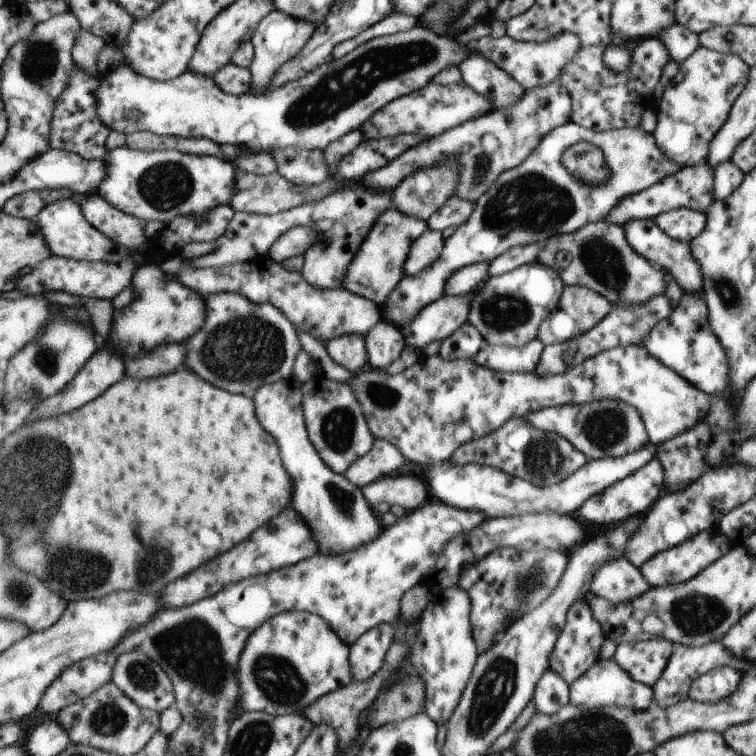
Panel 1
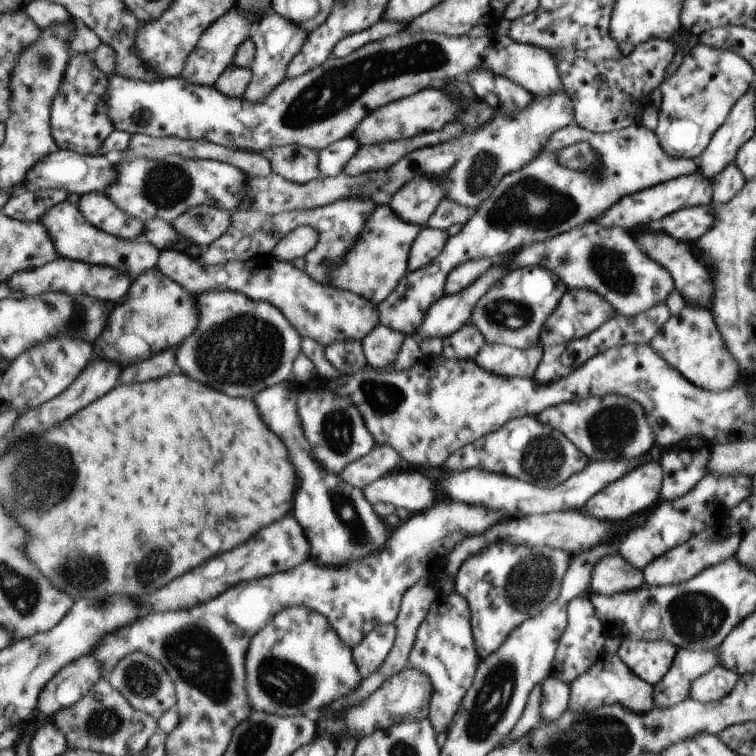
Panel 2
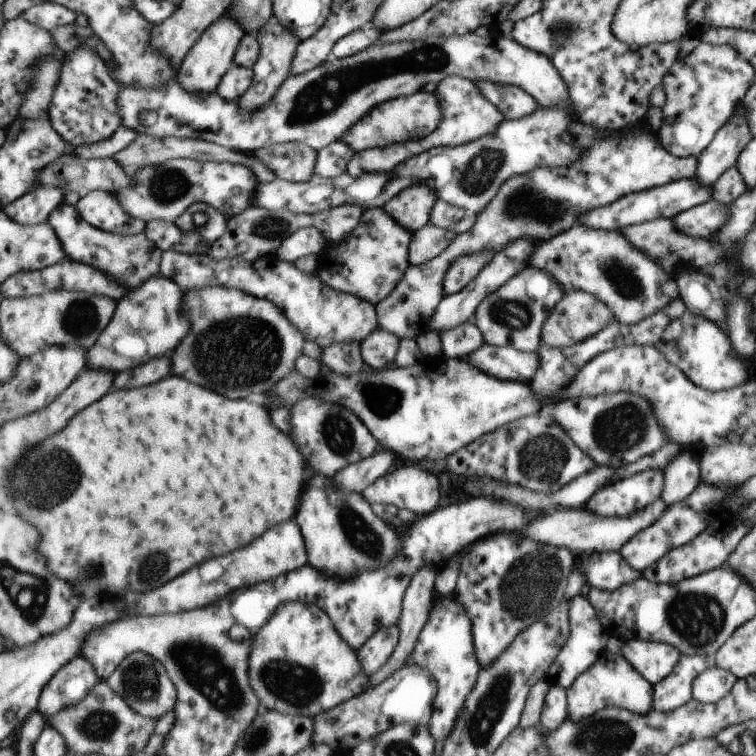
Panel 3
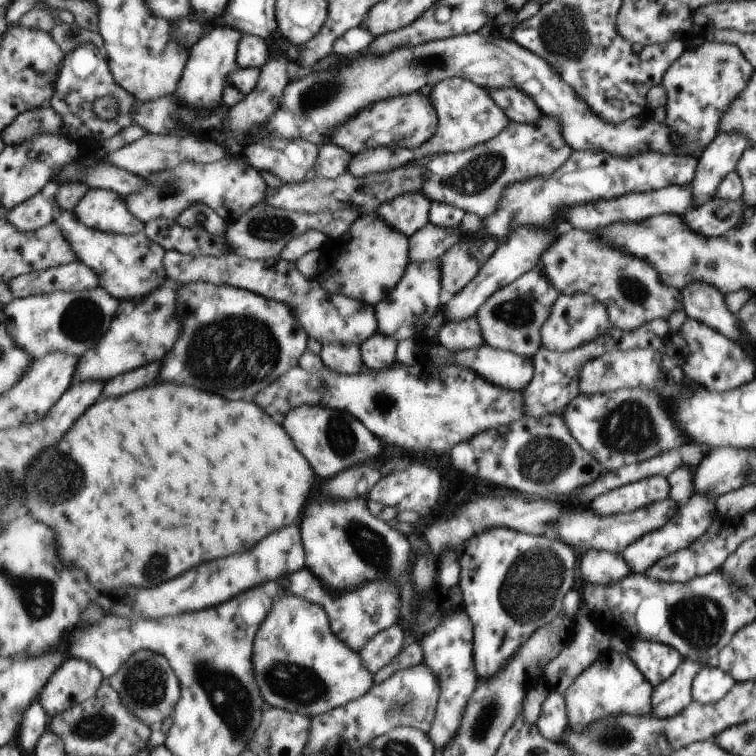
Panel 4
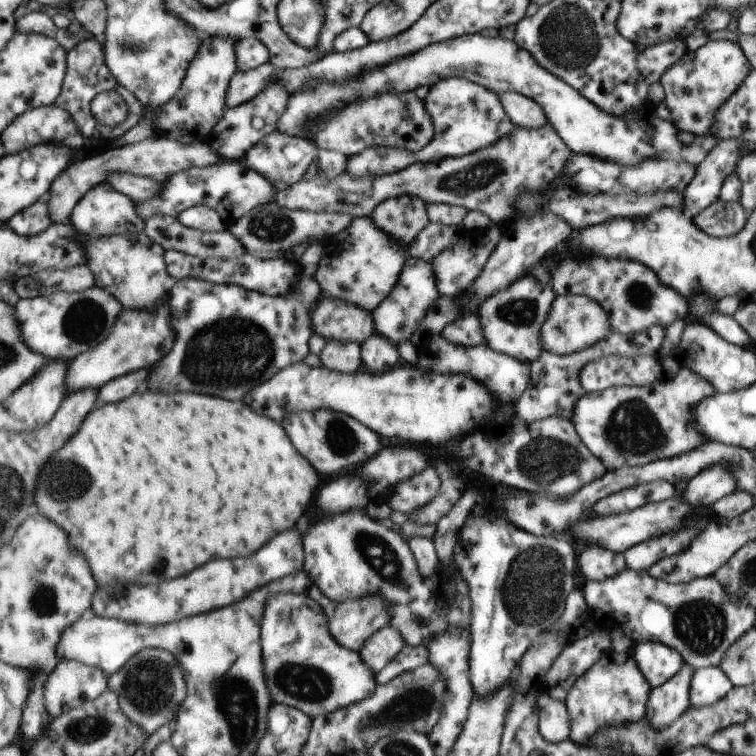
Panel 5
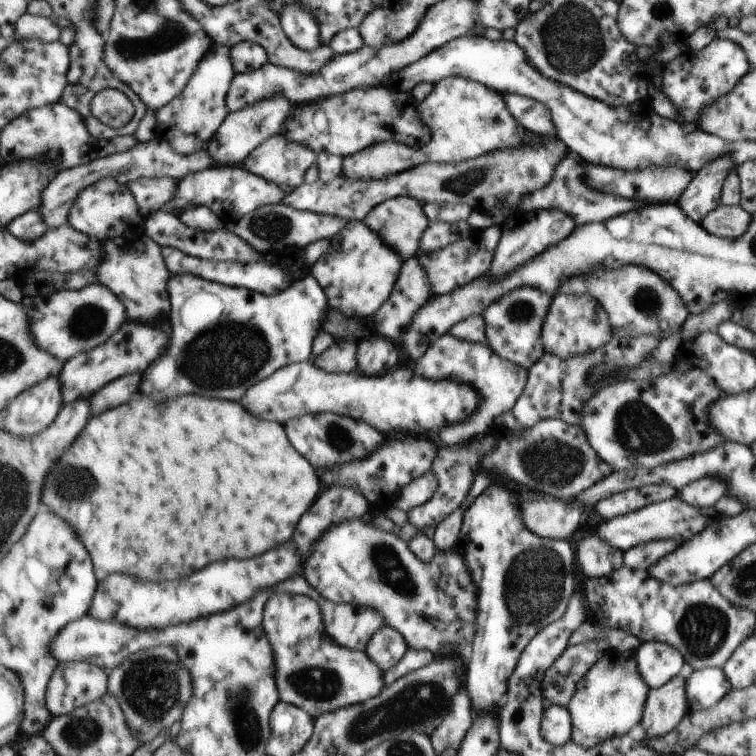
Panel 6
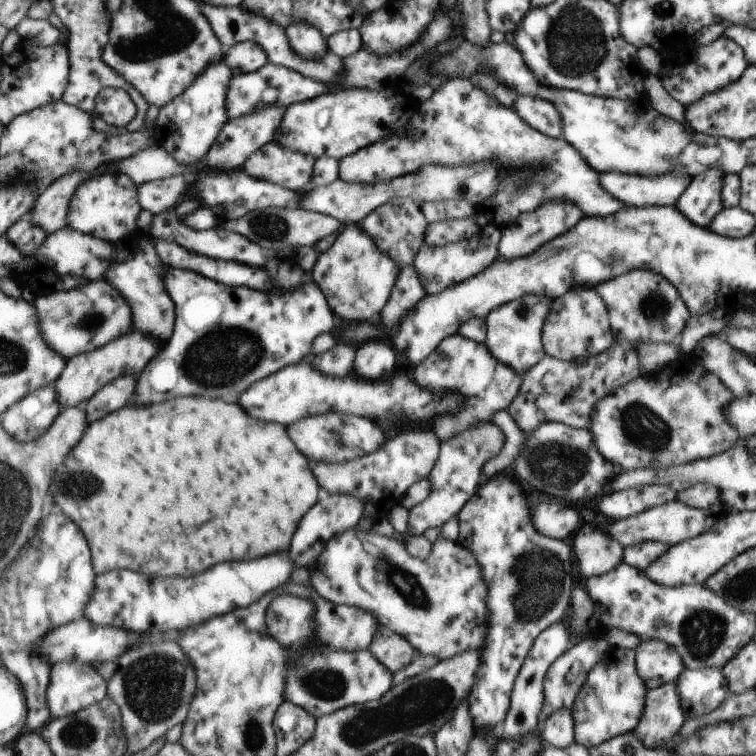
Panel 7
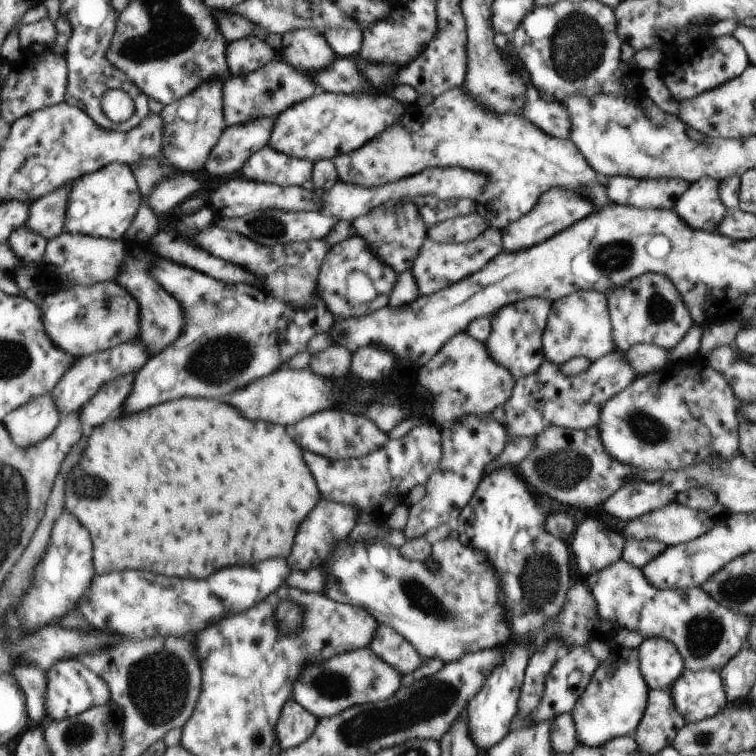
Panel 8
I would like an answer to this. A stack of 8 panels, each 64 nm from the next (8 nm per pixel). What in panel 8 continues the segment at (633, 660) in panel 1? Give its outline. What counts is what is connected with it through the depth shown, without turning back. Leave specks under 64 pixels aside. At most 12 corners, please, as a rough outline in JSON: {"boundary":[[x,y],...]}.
{"boundary":[[650,637],[638,647],[652,690],[672,688],[685,672],[673,641]]}

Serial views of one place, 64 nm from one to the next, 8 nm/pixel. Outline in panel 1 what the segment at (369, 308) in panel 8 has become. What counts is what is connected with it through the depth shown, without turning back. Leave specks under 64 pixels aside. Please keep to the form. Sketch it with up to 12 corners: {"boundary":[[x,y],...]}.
{"boundary":[[394,207],[374,220],[344,288],[382,306],[427,221]]}

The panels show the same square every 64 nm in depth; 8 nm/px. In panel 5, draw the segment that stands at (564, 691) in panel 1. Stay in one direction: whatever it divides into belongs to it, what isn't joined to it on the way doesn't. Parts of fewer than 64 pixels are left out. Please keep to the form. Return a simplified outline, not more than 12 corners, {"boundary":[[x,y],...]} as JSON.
{"boundary":[[546,697],[540,734],[550,743],[572,739],[565,702]]}

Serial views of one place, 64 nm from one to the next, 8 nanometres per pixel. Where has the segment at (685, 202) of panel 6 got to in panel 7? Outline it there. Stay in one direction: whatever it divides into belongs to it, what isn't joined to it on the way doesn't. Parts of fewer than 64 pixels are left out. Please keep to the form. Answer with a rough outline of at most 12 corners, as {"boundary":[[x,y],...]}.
{"boundary":[[725,174],[696,176],[676,203],[694,224],[709,228],[724,208]]}

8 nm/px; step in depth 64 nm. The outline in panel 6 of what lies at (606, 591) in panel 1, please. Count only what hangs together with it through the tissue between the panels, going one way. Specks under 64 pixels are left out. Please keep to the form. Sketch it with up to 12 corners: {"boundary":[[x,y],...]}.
{"boundary":[[591,530],[577,534],[578,564],[587,579],[611,576],[624,552]]}

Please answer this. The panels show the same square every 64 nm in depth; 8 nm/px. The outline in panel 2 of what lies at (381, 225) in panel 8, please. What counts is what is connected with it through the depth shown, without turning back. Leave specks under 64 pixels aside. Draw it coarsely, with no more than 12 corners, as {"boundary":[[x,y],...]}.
{"boundary":[[416,176],[390,199],[404,222],[425,227],[445,197]]}

